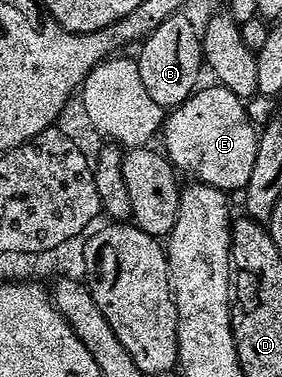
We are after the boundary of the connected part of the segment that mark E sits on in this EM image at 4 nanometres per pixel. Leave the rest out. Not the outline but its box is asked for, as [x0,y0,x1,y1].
[162,85,258,193]

